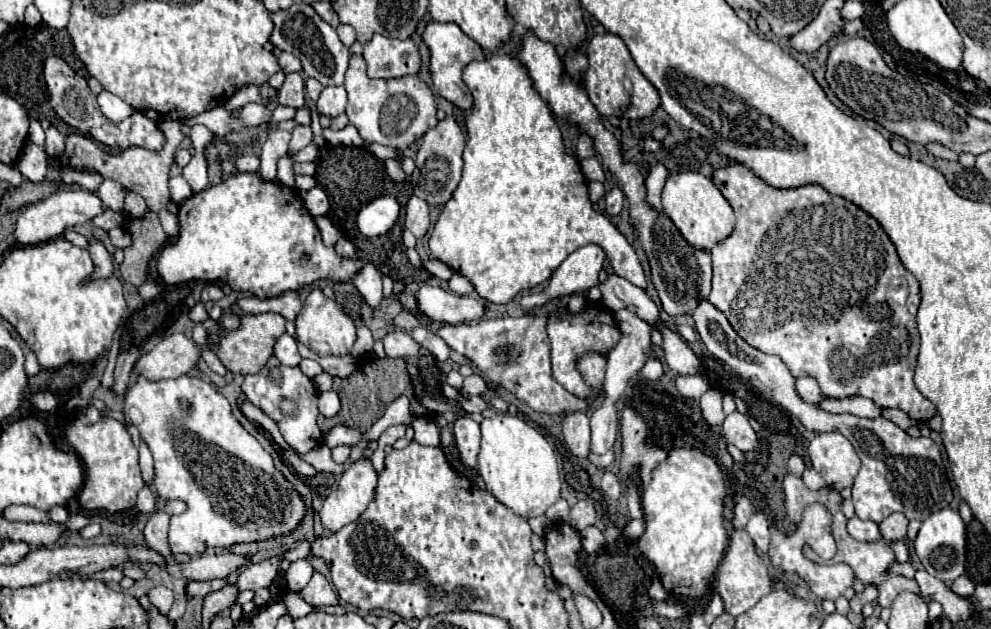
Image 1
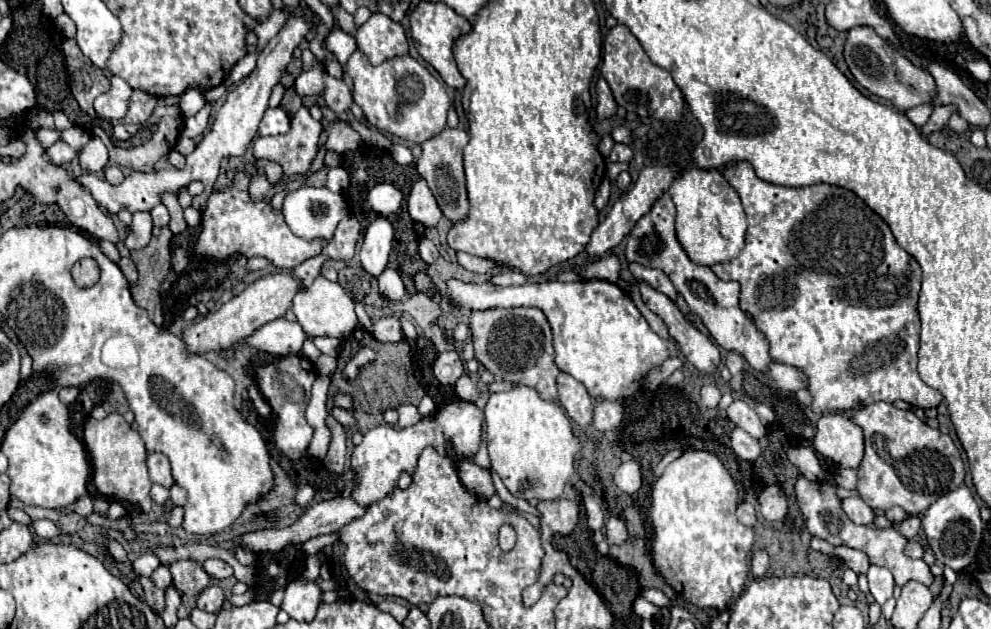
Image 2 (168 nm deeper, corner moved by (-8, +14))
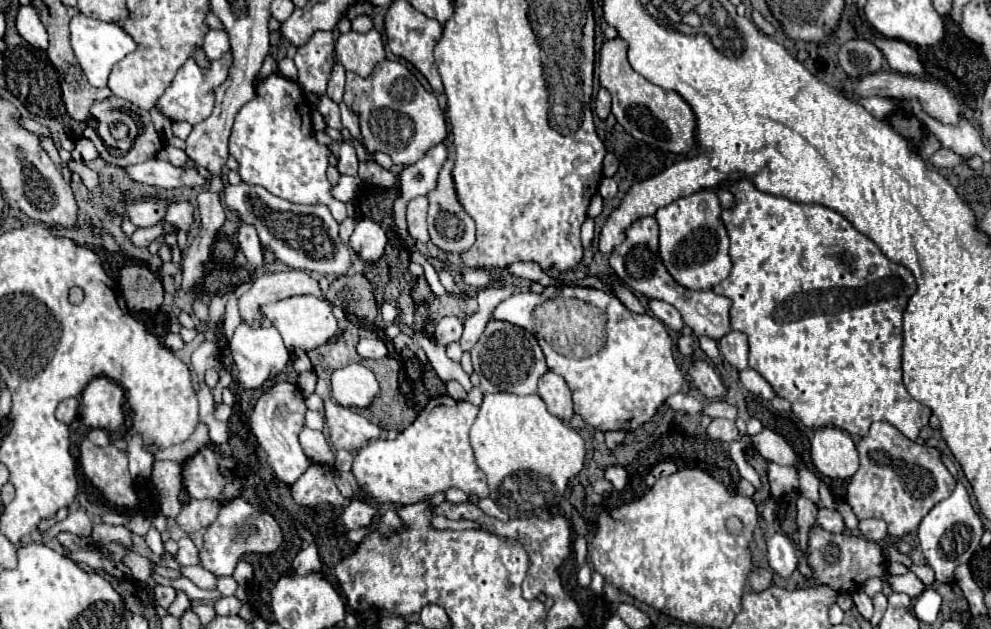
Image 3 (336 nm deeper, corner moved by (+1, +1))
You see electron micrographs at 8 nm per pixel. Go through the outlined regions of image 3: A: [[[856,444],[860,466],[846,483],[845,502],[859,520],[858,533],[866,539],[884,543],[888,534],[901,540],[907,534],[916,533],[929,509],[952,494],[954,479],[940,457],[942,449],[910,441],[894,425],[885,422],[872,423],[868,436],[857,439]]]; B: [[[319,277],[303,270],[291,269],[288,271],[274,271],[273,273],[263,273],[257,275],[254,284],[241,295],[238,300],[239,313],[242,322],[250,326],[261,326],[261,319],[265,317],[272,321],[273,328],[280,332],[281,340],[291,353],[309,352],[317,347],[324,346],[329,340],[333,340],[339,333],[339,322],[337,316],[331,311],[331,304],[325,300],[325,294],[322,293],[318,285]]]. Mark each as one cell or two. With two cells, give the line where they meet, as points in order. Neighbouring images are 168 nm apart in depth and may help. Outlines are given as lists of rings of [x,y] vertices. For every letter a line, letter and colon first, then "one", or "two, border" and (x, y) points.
A: two, border (859, 520), (871, 516), (880, 518), (885, 523), (888, 533)
B: two, border (324, 300), (312, 294), (287, 296), (264, 304), (259, 309), (263, 316)

